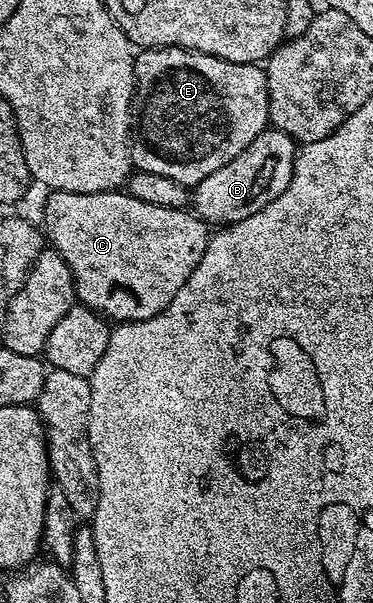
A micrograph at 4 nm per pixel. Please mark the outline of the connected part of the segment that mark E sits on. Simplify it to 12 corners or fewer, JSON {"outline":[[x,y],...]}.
{"outline":[[134,63],[135,170],[193,187],[270,125],[261,64]]}

